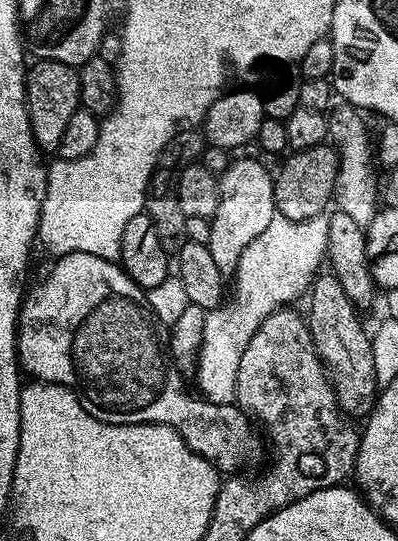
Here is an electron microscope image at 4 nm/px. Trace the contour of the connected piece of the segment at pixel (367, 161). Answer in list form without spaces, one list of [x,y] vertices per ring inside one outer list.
[[[344,109],[337,116],[332,116],[331,119],[331,139],[335,144],[338,155],[338,179],[334,187],[334,196],[336,206],[343,212],[347,213],[349,217],[354,218],[355,225],[368,229],[375,214],[375,206],[373,202],[378,202],[379,199],[379,179],[376,179],[373,173],[373,147],[371,144],[371,133],[365,128],[365,123],[360,119],[362,116],[356,110]]]

